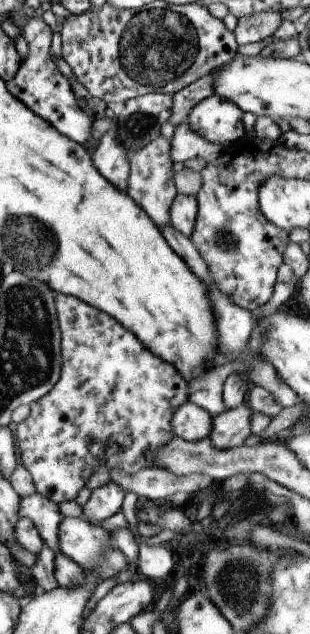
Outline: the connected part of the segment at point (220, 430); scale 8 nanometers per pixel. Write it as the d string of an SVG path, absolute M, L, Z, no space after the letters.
M246 403L227 409L222 415L213 418L212 431L209 435L212 445L220 451L240 447L252 434L250 415L254 410Z

